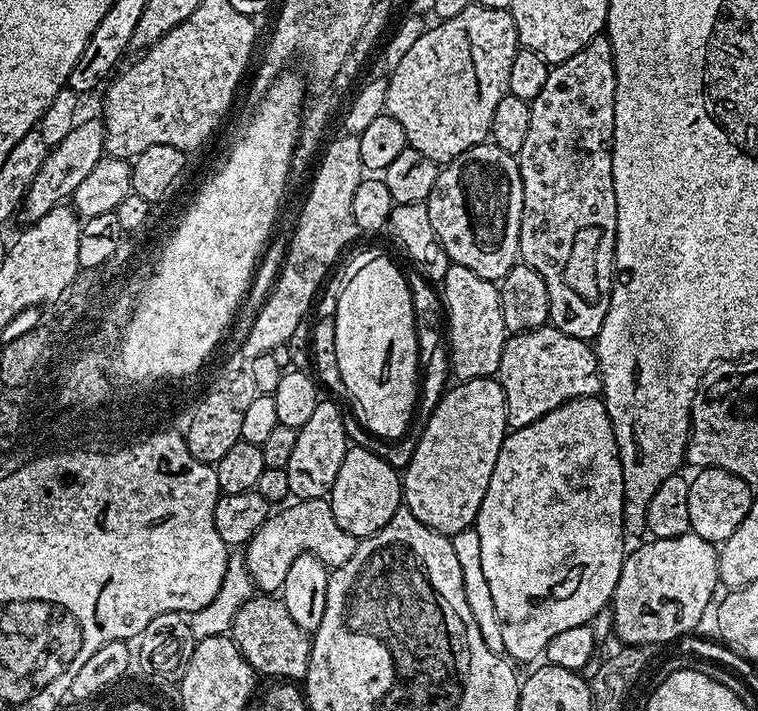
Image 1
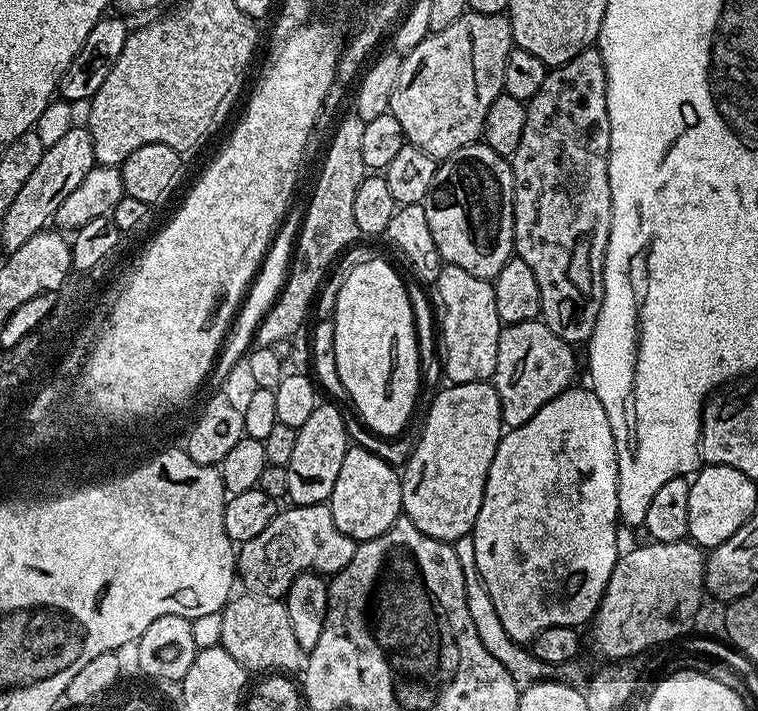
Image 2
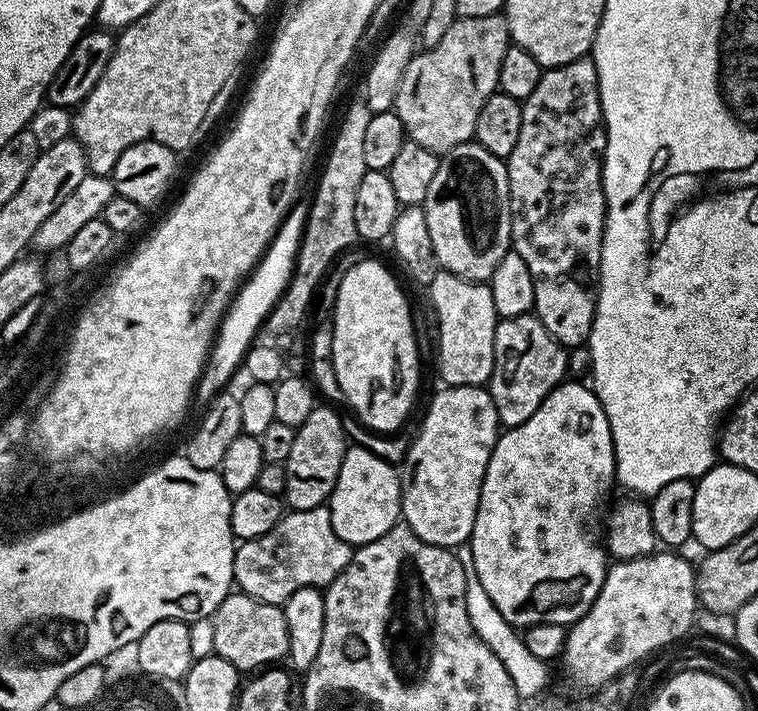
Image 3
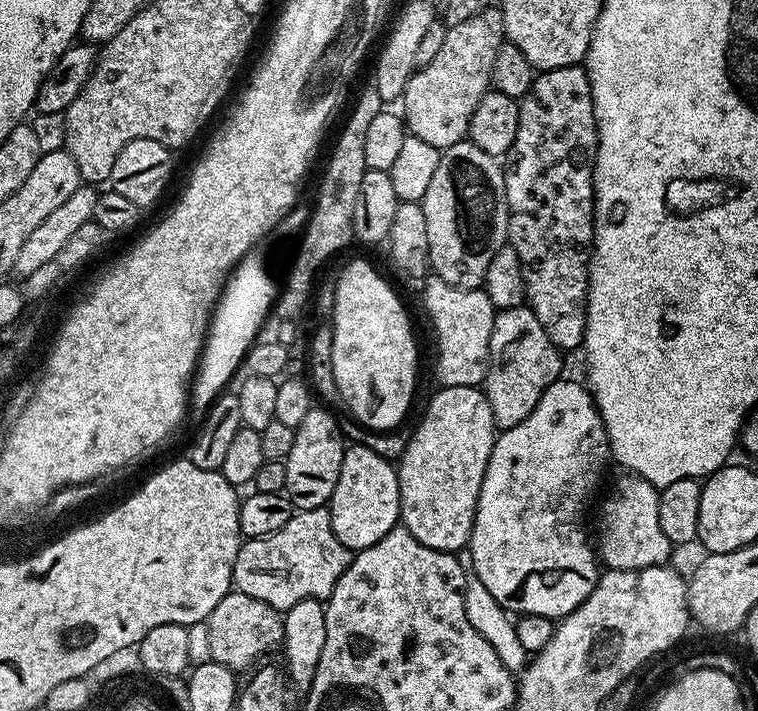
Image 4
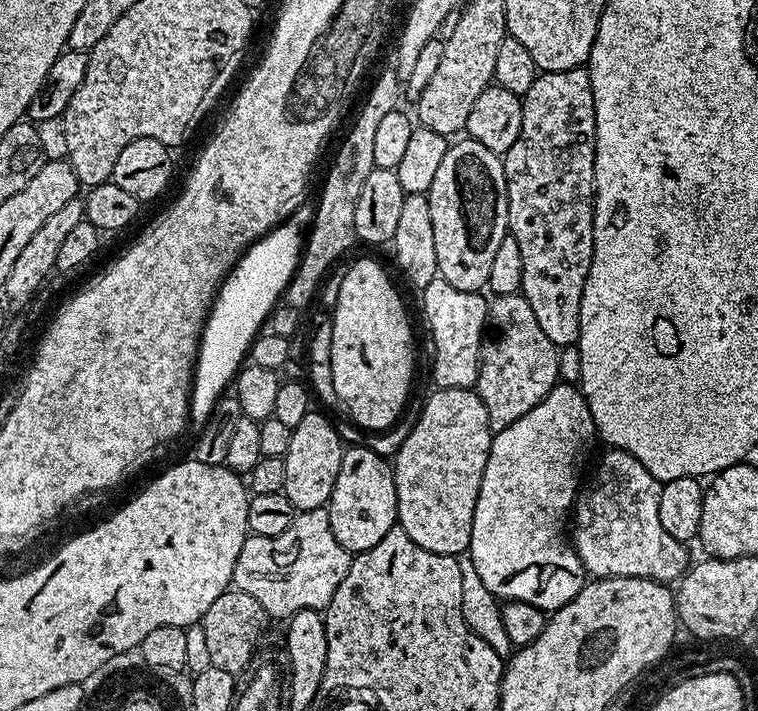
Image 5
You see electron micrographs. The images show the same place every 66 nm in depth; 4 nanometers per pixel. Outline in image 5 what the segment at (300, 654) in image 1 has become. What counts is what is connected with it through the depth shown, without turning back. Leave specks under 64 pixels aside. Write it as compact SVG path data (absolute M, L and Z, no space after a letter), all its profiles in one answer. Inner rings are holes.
M229 590L214 598L214 602L210 602L210 610L206 610L203 620L198 624L202 634L206 634L206 651L210 654L212 667L226 670L235 677L239 677L240 672L247 673L248 663L264 636L267 624L270 624L270 618L262 610L262 606L258 606L254 598L250 598L250 594Z

